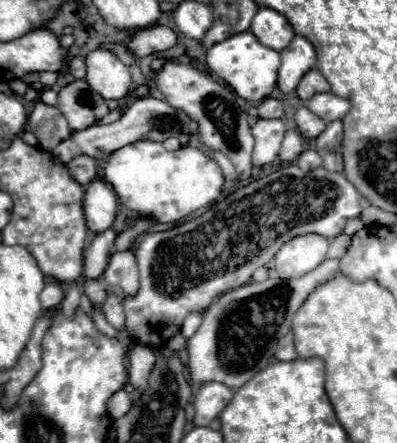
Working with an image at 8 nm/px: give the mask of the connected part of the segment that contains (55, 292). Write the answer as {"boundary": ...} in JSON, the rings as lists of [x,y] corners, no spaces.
{"boundary":[[[48,282],[46,288],[40,294],[40,302],[42,302],[44,312],[50,312],[50,310],[58,308],[60,302],[62,302],[62,298],[64,298],[64,292],[62,292],[60,284],[58,282]]]}

